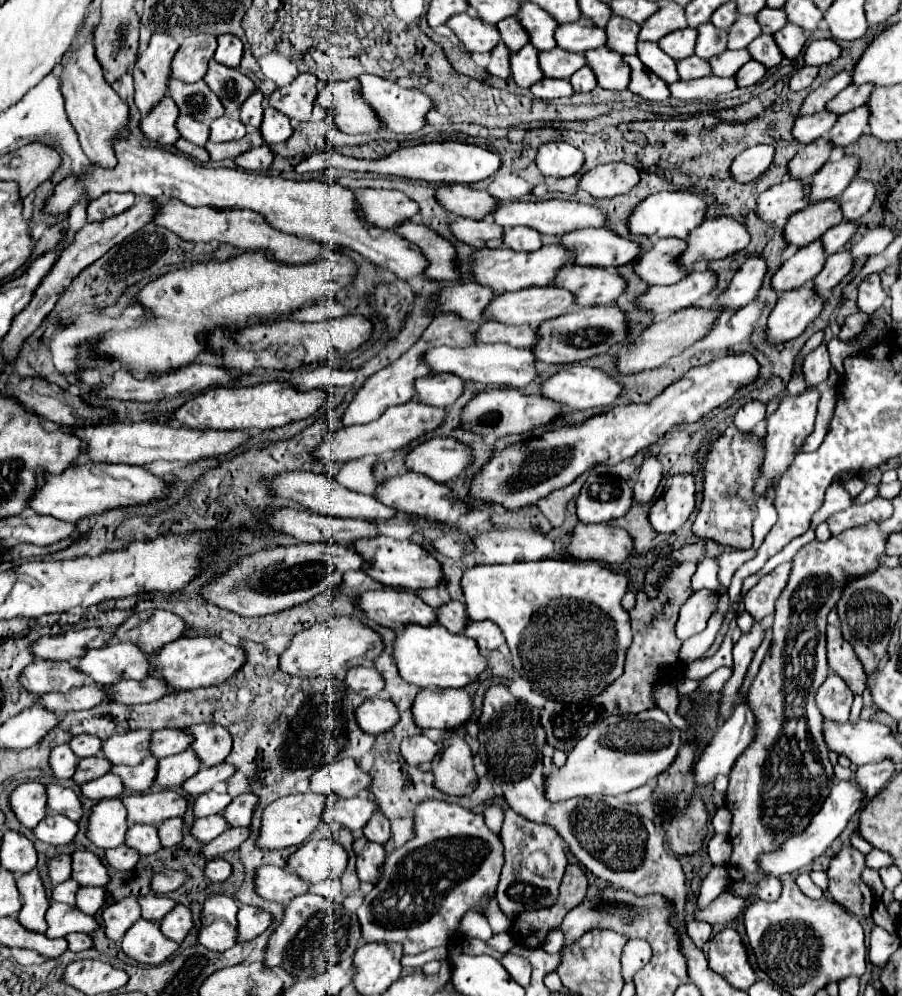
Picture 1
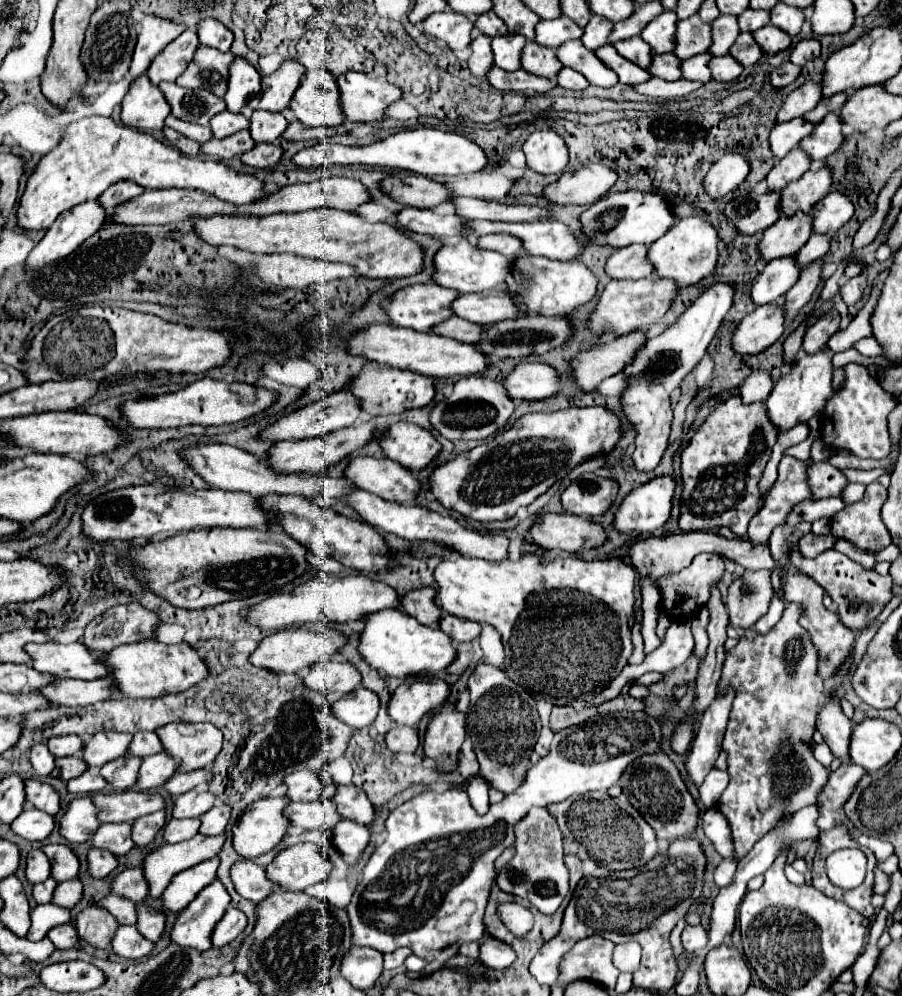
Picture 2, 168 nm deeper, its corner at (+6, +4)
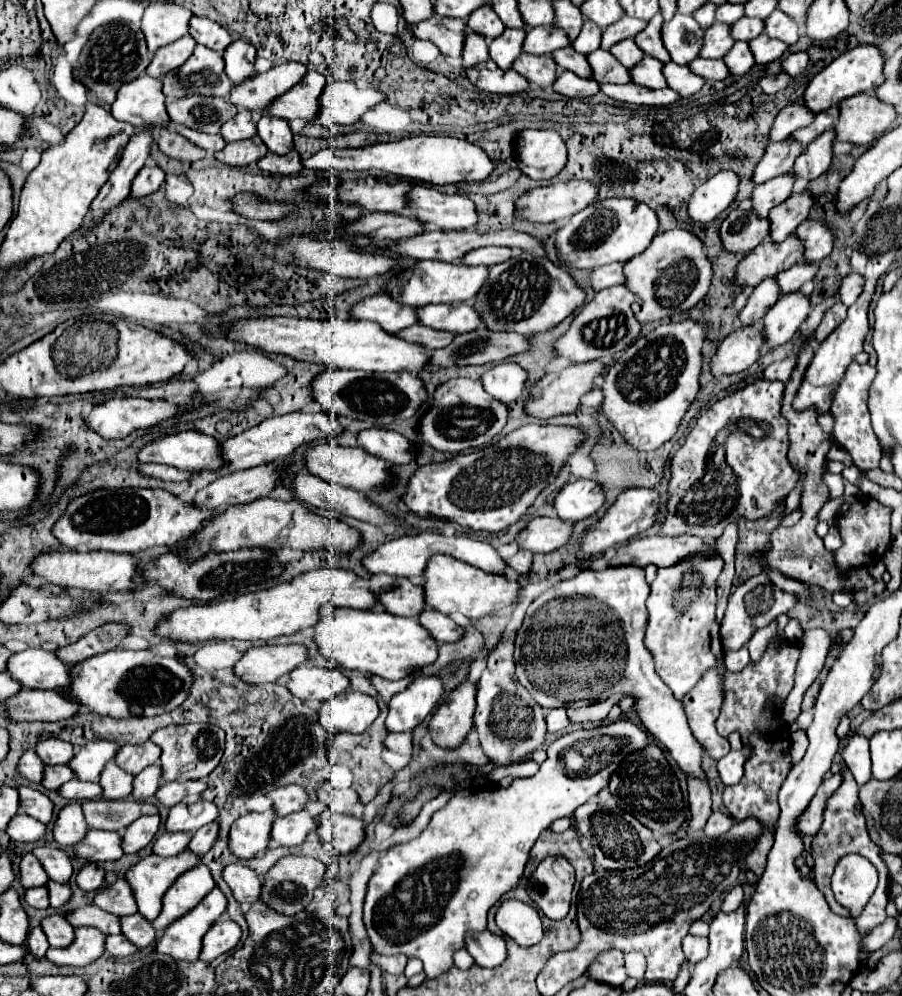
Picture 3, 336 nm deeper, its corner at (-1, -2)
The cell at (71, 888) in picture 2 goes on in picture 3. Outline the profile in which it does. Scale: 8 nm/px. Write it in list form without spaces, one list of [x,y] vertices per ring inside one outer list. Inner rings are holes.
[[[48,881],[46,887],[50,889],[50,907],[58,909],[62,905],[66,905],[66,901],[70,901],[72,897],[72,889],[68,885],[62,885],[62,883],[54,883],[54,881]]]

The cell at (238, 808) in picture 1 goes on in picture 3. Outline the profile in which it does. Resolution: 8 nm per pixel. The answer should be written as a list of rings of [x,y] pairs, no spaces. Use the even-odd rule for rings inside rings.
[[[212,821],[210,825],[204,825],[202,829],[198,829],[192,835],[192,841],[190,841],[188,849],[198,853],[198,855],[204,855],[206,851],[212,849],[212,845],[216,843],[216,837],[218,837],[218,821]]]

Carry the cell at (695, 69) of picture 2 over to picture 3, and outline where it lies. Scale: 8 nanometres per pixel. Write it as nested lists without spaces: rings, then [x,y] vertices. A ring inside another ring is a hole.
[[[674,61],[664,65],[664,75],[668,81],[668,87],[682,93],[682,97],[692,97],[704,87],[704,77],[698,77],[696,73],[690,73],[690,67],[686,65],[674,65]]]

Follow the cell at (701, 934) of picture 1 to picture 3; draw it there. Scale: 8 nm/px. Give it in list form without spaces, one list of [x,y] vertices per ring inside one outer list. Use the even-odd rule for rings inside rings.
[[[686,935],[682,941],[684,955],[686,959],[694,965],[702,961],[708,955],[708,937],[696,937],[696,935]]]

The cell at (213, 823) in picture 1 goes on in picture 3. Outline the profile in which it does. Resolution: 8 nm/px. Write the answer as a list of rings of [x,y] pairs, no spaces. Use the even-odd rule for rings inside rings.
[[[164,833],[154,843],[154,853],[162,855],[162,857],[178,855],[188,847],[190,837],[192,837],[192,833]]]

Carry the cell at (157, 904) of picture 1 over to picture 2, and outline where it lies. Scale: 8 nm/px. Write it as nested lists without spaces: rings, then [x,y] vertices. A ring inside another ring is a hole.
[[[107,895],[95,903],[97,907],[109,911],[119,925],[133,925],[135,923],[135,905],[127,903],[127,899],[119,899],[117,895]]]

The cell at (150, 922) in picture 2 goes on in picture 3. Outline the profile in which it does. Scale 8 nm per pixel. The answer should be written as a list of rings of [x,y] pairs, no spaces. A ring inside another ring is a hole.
[[[140,913],[120,917],[122,935],[126,935],[138,949],[144,949],[156,941],[156,929]]]

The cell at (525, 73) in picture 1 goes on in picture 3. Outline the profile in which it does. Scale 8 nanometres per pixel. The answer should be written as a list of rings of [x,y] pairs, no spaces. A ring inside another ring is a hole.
[[[506,29],[500,37],[490,41],[490,59],[500,69],[512,69],[512,63],[522,53],[522,41],[526,31],[522,29]]]

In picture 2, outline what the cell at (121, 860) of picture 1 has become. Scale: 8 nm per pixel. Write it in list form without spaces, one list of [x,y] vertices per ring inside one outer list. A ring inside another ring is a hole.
[[[97,849],[89,851],[89,855],[87,855],[87,871],[89,871],[91,877],[103,879],[115,867],[117,867],[117,857],[115,855],[111,855],[107,851],[97,851]]]

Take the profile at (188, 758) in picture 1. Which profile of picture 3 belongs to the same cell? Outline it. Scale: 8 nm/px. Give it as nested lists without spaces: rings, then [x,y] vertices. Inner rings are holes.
[[[156,763],[136,775],[132,797],[138,801],[144,801],[144,799],[152,797],[156,793],[156,789],[160,789],[160,785],[162,785],[162,769],[158,769],[158,763]]]

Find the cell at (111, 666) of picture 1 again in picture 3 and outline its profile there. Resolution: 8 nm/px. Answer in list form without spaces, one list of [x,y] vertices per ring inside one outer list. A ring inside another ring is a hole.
[[[26,649],[14,653],[8,661],[8,671],[22,687],[30,689],[56,689],[70,685],[72,665],[66,665],[54,653],[44,649]]]

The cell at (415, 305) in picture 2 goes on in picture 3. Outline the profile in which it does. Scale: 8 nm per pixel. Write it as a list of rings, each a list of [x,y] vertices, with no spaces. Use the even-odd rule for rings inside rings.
[[[374,295],[362,299],[352,309],[354,319],[366,319],[378,323],[388,333],[398,333],[410,325],[418,323],[416,309],[412,305],[402,305],[390,295]]]

